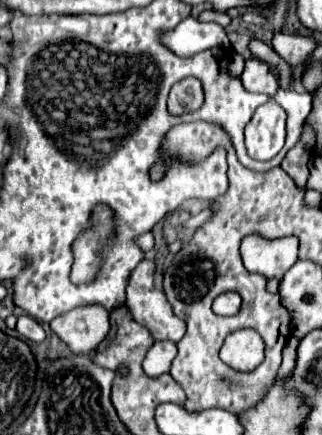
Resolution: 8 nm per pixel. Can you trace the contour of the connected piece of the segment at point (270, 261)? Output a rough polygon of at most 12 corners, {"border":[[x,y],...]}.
{"border":[[298,238],[242,240],[248,272],[280,282],[298,260]]}

